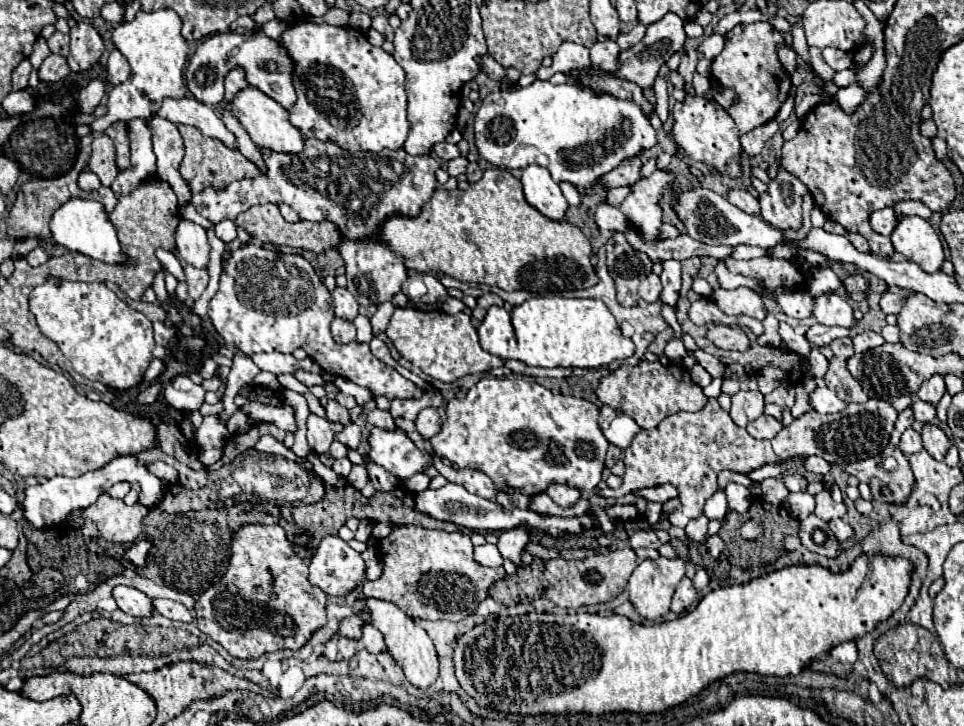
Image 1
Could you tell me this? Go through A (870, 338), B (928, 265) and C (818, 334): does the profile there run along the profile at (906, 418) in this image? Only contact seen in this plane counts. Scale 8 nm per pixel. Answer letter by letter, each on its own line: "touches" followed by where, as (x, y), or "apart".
A: apart
B: apart
C: apart

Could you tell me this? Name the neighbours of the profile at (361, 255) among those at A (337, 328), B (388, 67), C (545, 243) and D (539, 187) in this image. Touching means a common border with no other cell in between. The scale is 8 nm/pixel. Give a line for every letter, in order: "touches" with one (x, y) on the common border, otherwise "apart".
A: apart
B: touches (349, 150)
C: touches (403, 215)
D: apart

